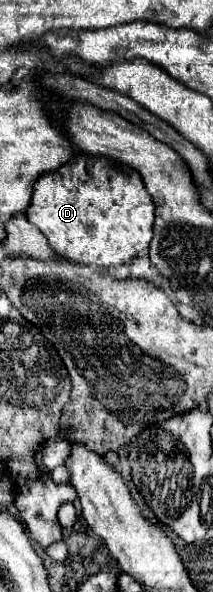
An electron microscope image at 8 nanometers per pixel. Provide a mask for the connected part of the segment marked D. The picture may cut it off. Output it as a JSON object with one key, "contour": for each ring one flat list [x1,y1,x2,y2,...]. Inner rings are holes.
{"contour":[[77,154,59,170,45,172,33,184,33,196,25,210,27,220,41,230,49,246,65,260,113,268,127,264,153,236,153,200,135,170,113,166,111,160]]}

